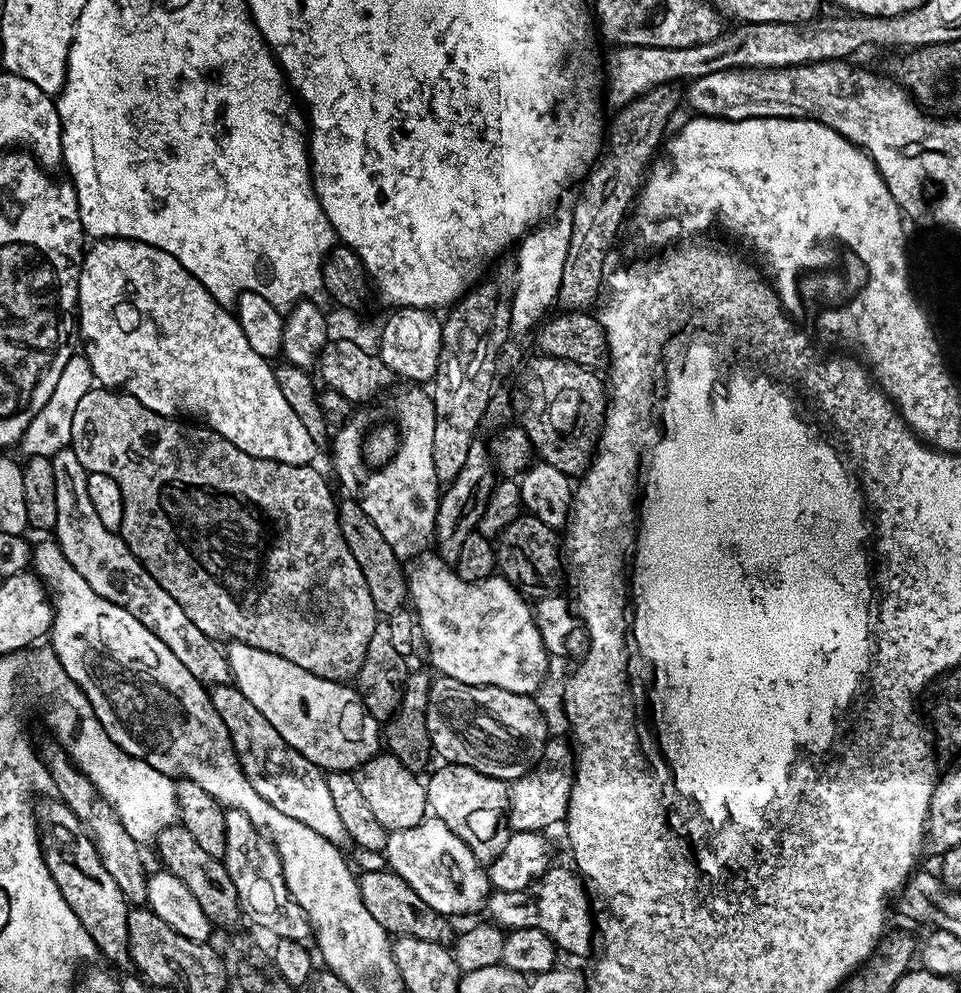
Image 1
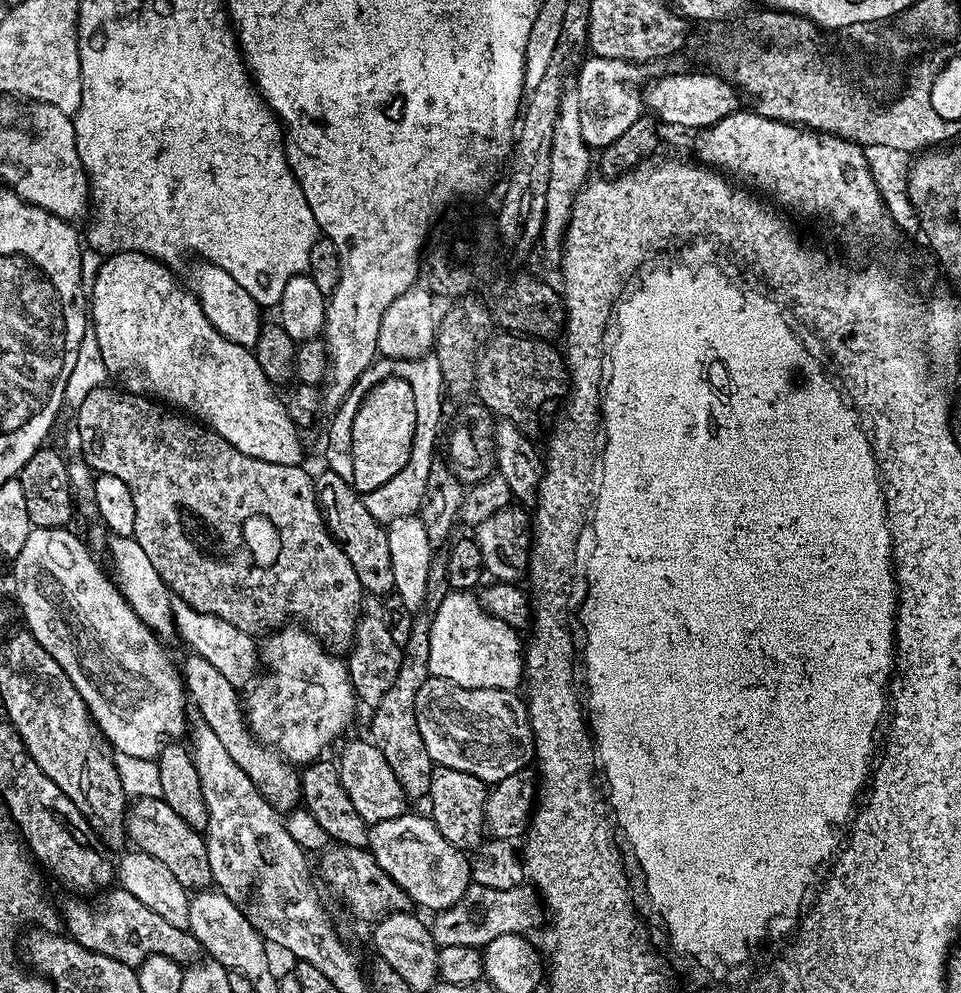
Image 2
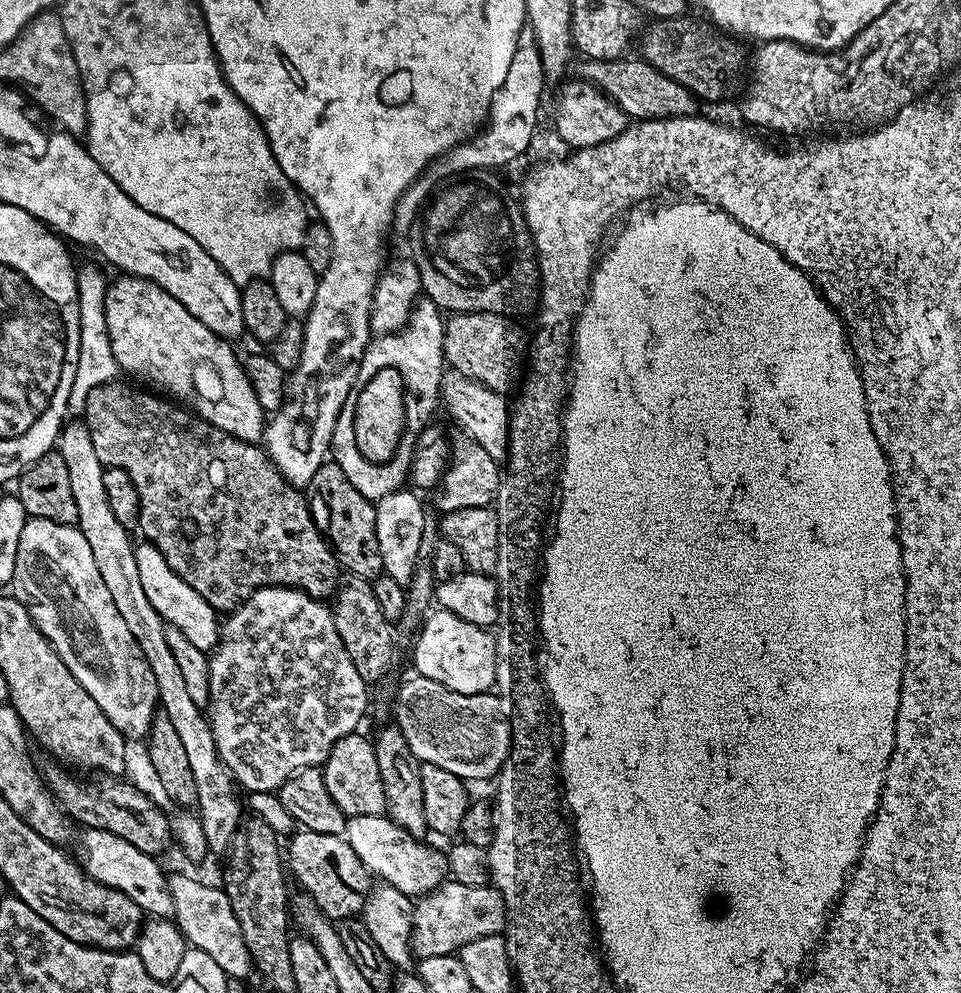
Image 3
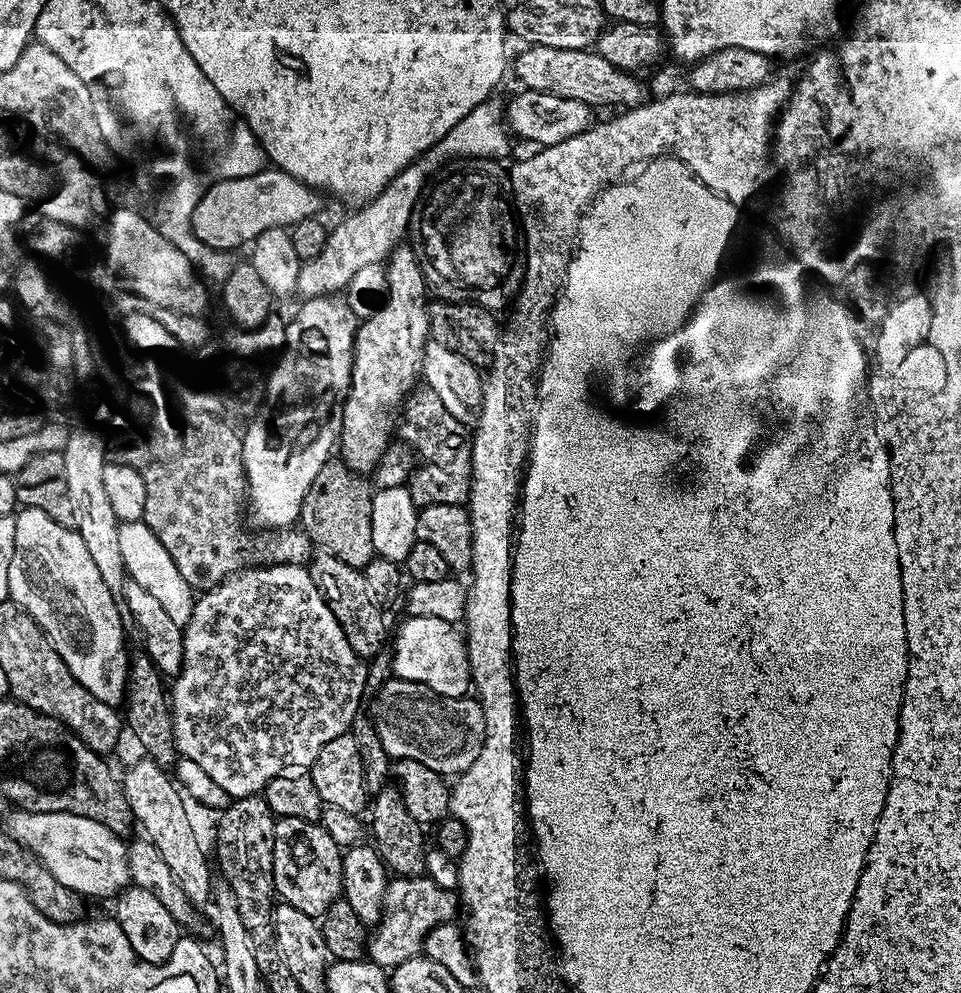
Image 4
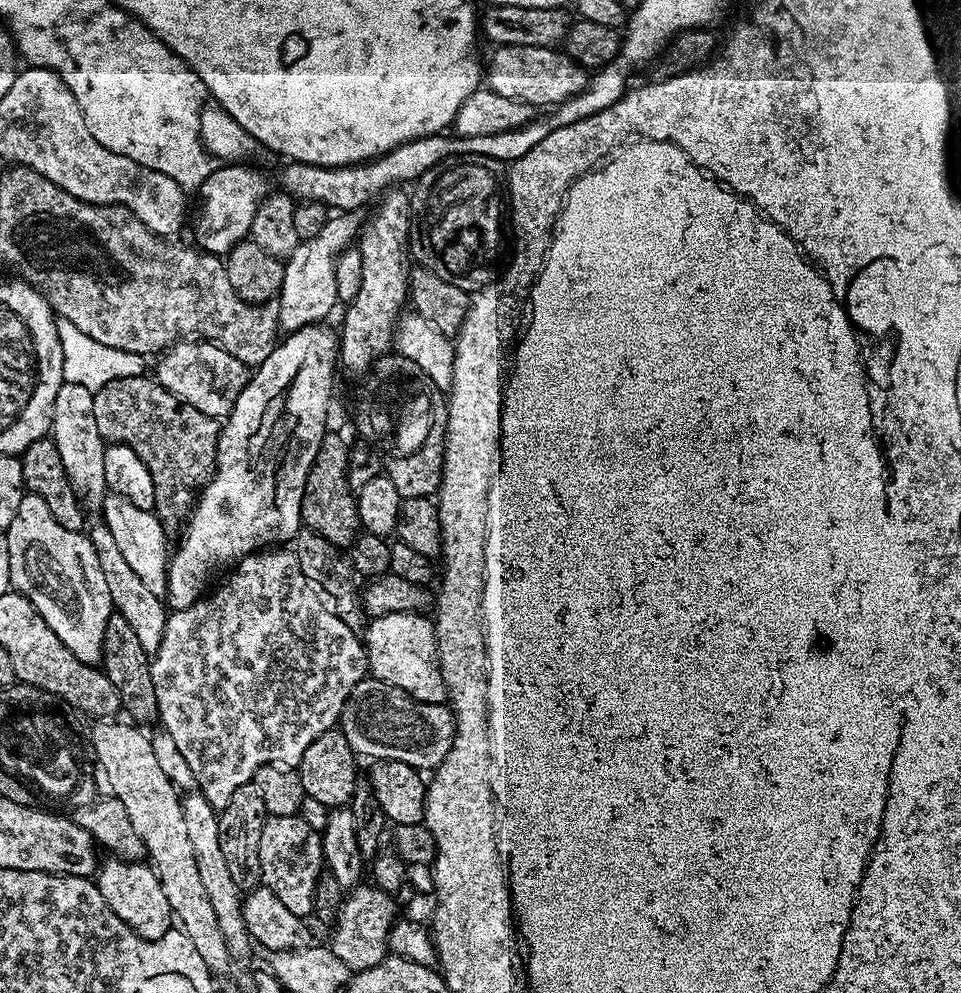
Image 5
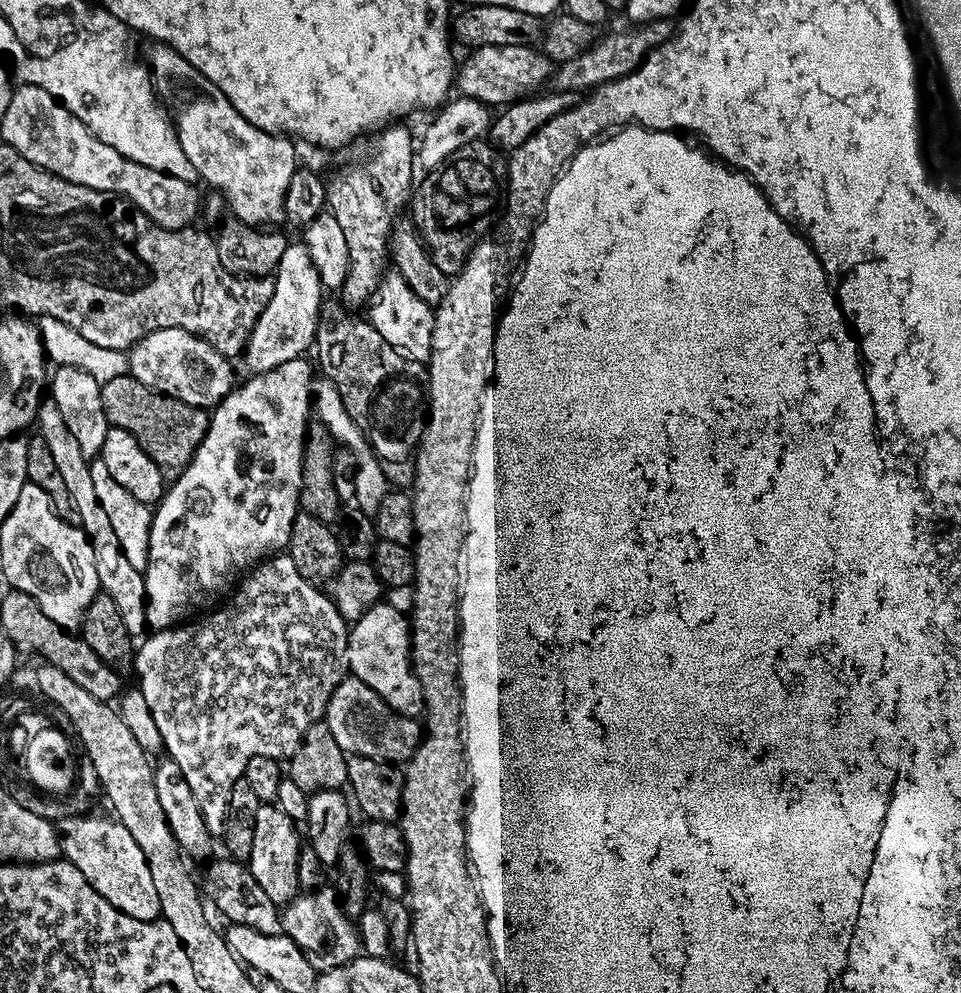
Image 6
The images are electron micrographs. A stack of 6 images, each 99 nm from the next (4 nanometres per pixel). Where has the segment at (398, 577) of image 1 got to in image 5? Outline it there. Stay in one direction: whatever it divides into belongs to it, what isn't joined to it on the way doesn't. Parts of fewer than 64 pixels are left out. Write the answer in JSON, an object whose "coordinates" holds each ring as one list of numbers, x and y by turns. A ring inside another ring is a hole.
{"coordinates":[[330,430,325,433,322,445,307,475,300,503,300,521,311,532,322,534,336,548,344,550,351,547,361,531,361,509,354,492,348,483,347,469,350,446,338,434]]}

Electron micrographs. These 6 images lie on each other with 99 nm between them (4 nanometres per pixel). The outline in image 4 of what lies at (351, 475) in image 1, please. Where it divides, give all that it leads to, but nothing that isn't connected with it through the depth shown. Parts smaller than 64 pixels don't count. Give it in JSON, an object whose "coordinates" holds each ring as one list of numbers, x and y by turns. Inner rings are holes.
{"coordinates":[[397,246,386,261,386,271,388,286,382,300,384,305,380,309,377,307,369,311,368,315,359,321,356,329,352,347,352,381,338,412,338,456,357,474,371,473,382,456,385,450,384,443,391,439,390,432,392,427,398,424,398,415,400,409,403,409,408,393,417,387,424,346,430,340,430,296,426,291,424,272,420,269,419,260,416,259,416,251,411,246]]}

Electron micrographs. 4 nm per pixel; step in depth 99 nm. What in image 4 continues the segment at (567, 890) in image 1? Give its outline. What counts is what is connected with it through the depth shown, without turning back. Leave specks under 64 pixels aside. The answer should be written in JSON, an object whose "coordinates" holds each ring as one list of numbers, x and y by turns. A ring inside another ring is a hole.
{"coordinates":[[429,876,393,877,384,891,381,917,366,944,369,961,385,970,409,961,421,953,429,932,440,924,451,923,457,910,460,910,457,893,438,886]]}

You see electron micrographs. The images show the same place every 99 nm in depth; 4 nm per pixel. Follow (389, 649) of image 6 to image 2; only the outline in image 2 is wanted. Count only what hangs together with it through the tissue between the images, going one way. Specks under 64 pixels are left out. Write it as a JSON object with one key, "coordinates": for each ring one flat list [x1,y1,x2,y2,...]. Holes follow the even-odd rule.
{"coordinates":[[452,590,445,595,442,606,432,613,430,630,429,673,438,679,448,679,466,688,498,688,516,690,524,680,524,648,516,629,488,613,475,595,464,590]]}

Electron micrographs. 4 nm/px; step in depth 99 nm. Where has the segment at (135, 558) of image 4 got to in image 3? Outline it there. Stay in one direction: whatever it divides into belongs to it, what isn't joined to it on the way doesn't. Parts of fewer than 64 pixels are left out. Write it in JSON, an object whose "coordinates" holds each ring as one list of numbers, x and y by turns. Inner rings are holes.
{"coordinates":[[151,542,137,543,135,549,138,578,142,578,142,590,146,590,146,598,150,598,150,606,154,606,154,610,158,610,165,625,182,630,182,634,186,634,186,638,190,638,190,642,194,642,194,646,198,646,198,650,202,650,205,654,211,653,218,643,217,609,212,608,210,602,206,602,206,598,202,598,202,594,198,594,198,590,194,590,194,586,190,586,190,582,186,582,177,572,170,570,170,562,166,562,166,558,162,558,160,551]]}

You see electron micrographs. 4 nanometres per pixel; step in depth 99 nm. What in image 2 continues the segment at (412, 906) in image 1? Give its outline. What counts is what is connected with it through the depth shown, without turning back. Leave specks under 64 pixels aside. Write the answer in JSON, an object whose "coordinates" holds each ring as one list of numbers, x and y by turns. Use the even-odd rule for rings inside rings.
{"coordinates":[[333,847,328,856,328,884,340,895,340,900,360,920,379,922,395,912,407,912,410,899,402,886,378,866,368,848]]}

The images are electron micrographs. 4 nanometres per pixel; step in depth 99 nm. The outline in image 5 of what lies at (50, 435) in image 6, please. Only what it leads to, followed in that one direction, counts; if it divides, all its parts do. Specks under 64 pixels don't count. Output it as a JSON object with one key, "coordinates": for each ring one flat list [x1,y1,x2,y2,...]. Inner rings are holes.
{"coordinates":[[96,522,92,532,90,528,90,539,98,554,98,566,102,566,106,586,110,586,113,609,120,612,122,618,126,618,126,622,130,622,134,635,138,637,138,642,142,645,142,650,146,650,149,654,155,653,162,642,164,624,169,615,166,611,165,601,161,597,150,594,150,590,146,590,146,586,138,578,138,574,134,574,134,570,130,570,126,557,118,551,118,545,114,543,114,534,110,534,106,525]]}

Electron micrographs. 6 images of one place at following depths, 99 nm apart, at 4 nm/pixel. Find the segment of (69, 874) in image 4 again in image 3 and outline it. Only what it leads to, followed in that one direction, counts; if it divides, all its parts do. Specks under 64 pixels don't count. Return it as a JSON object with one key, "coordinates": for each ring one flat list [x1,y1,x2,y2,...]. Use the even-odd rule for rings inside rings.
{"coordinates":[[85,827,81,832,78,860,85,872,98,882,126,894,149,917,168,918,173,915,174,902,167,888,168,877,165,870,160,869,161,861,157,857,147,856,138,850,138,846,126,842,126,838,118,838,118,834,106,830]]}

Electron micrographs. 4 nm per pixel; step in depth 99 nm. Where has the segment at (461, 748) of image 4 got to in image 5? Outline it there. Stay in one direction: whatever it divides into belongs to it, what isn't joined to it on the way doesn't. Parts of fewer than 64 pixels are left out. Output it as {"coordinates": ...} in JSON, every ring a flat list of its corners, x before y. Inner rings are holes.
{"coordinates":[[367,676,352,690,338,728,357,757,404,762,416,771,432,772,453,746,455,719,447,705,416,701,401,688]]}

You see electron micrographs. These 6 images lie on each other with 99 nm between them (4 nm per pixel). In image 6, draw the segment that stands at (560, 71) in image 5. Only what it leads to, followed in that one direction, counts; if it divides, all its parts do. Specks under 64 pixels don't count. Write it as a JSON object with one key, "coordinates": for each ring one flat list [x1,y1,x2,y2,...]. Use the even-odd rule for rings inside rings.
{"coordinates":[[527,43,518,46,482,46,473,48,467,54,464,65,459,65,454,76,454,84,459,95,469,96,489,106,507,106,531,97,551,77,553,61,543,51,528,48]]}

